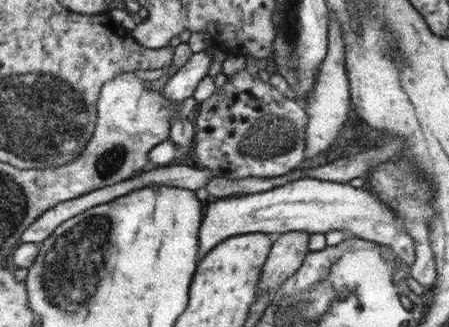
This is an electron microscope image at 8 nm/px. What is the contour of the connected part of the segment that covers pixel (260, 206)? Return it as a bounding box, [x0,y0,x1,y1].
[199,178,416,267]

